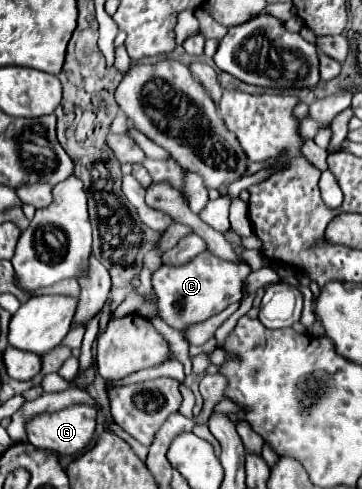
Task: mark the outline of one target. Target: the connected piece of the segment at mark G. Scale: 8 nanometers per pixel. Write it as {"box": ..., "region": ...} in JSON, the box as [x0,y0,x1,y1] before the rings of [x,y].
{"box":[25,403,97,457],"region":[[[87,403],[71,405],[71,407],[65,407],[65,409],[55,411],[55,413],[39,413],[33,419],[29,419],[25,425],[27,441],[33,447],[39,447],[45,451],[55,451],[59,457],[75,455],[75,453],[81,453],[85,447],[89,447],[89,443],[93,441],[97,425],[96,418],[97,409],[87,405]]]}

